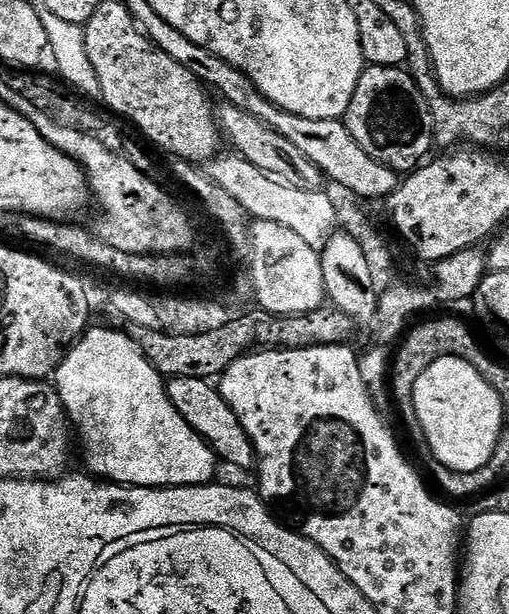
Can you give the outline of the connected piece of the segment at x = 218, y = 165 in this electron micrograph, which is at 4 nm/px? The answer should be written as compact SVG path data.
M218 155L208 162L207 172L210 179L237 199L250 218L283 223L283 227L291 227L295 235L300 235L304 241L311 243L313 249L318 251L324 249L339 225L336 209L332 206L328 195L324 191L300 189L294 185L287 185L276 177L259 171L259 167L247 163L244 157L232 156Z

